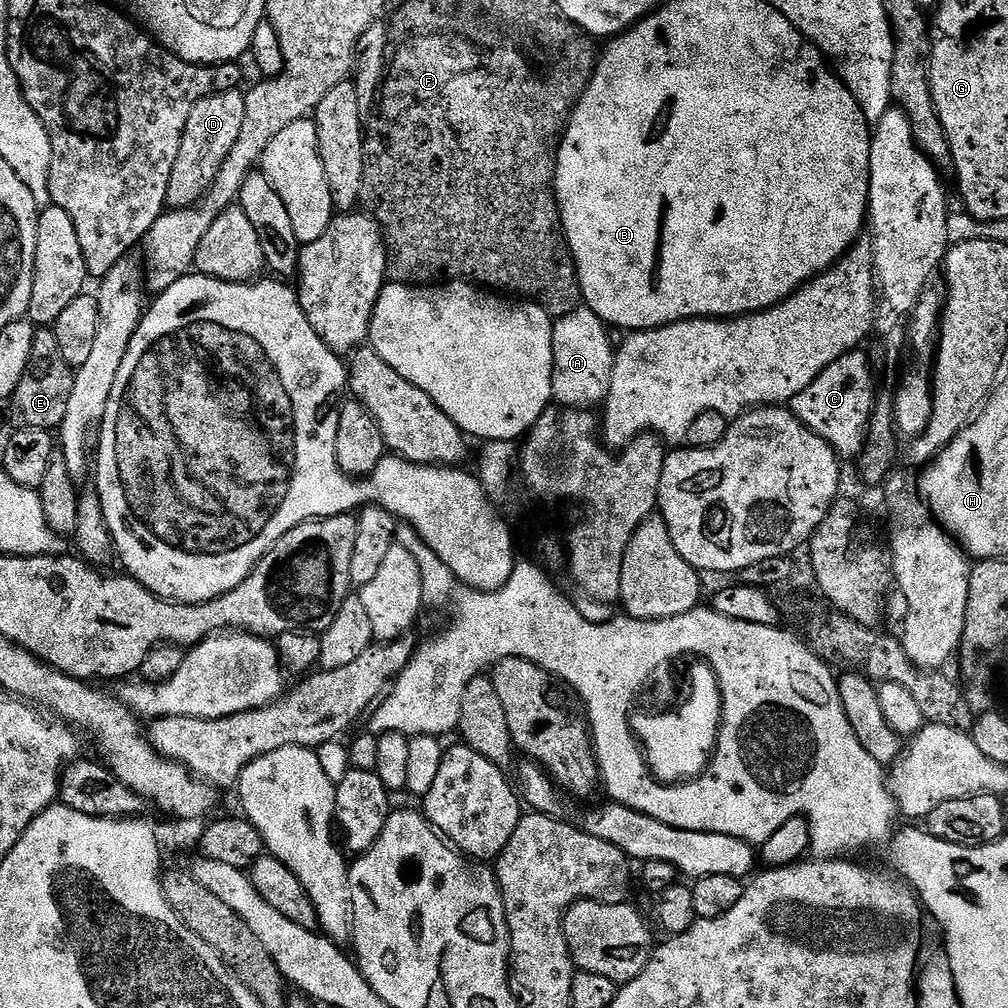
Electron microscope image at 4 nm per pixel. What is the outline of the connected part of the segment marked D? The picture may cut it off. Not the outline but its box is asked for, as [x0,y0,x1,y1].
[169,90,246,209]

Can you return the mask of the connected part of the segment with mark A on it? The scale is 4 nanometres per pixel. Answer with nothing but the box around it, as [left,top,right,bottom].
[552,306,615,409]

